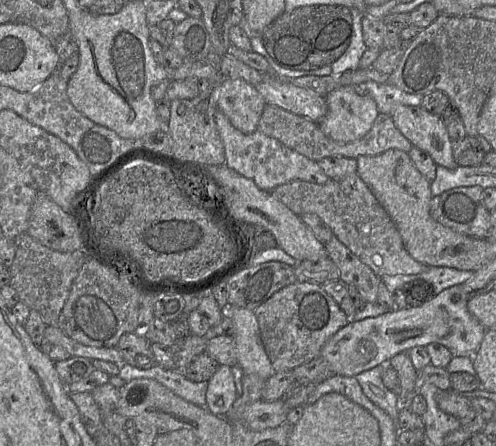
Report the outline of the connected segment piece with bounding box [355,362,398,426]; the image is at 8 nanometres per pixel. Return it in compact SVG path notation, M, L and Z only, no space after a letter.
M389 362L364 371L355 376L359 382L363 393L379 408L384 410L398 426L397 395L385 387L382 382L382 374L387 367L391 367Z

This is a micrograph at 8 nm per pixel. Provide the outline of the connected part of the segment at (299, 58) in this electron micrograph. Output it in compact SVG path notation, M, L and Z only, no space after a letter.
M318 4L283 12L261 33L262 43L274 62L283 69L316 70L332 65L347 50L352 36L352 14L344 5Z

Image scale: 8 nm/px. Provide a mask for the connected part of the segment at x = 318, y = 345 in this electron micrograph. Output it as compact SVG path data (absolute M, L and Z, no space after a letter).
M296 282L274 293L254 310L260 337L276 373L301 366L320 356L326 342L350 319L321 285Z

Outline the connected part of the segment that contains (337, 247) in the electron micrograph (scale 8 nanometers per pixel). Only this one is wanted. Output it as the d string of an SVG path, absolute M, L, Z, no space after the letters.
M335 235L324 245L328 257L338 268L340 279L355 286L367 303L377 303L381 277L362 263Z

